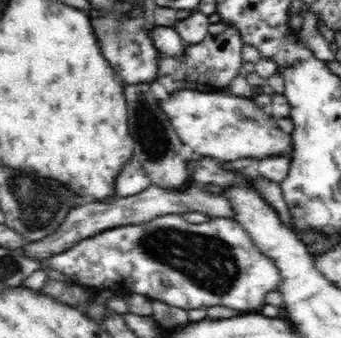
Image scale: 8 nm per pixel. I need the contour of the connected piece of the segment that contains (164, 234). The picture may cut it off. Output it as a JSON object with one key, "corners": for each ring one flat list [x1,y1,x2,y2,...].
{"corners":[[169,213,138,225,103,230,72,247,41,263,83,287,139,293,187,311,208,306,255,310,265,305,268,292,283,284,275,261,262,254,241,223,230,217,192,224,181,213]]}

